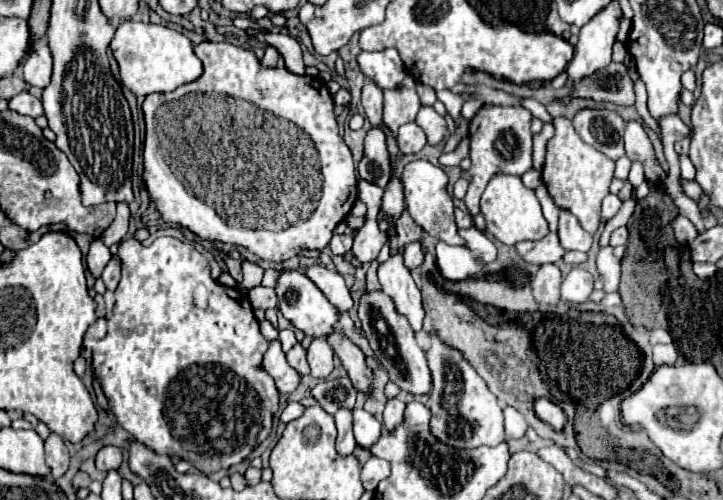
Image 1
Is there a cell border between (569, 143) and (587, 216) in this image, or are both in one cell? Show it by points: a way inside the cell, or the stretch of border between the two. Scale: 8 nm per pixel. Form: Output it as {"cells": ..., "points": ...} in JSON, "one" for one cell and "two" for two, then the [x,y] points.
{"cells":"one","points":[[589,201]]}

